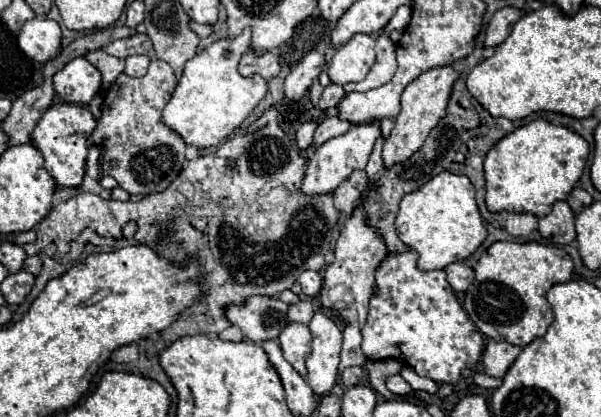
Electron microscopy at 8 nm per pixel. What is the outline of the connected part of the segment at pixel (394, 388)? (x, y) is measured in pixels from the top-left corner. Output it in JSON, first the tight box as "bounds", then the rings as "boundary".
{"bounds":[386,373,414,397],"boundary":[[[400,373],[388,377],[388,379],[386,379],[386,387],[388,387],[394,395],[402,395],[402,397],[406,397],[406,395],[410,395],[410,393],[414,391],[414,389],[404,381],[404,377],[400,377]]]}

